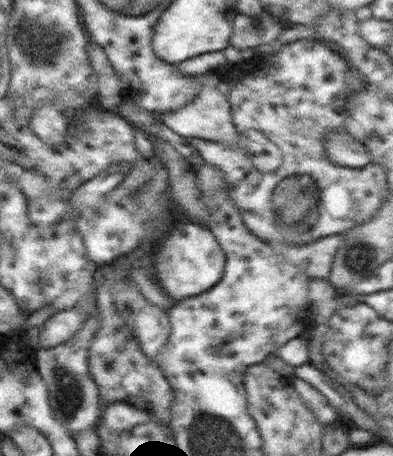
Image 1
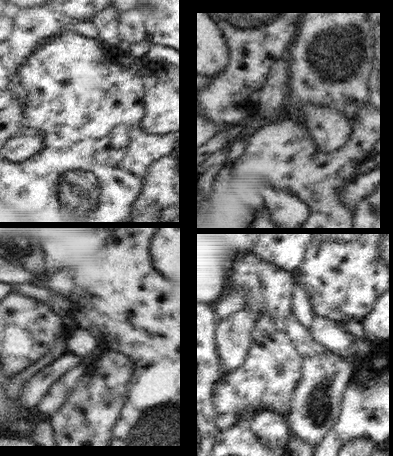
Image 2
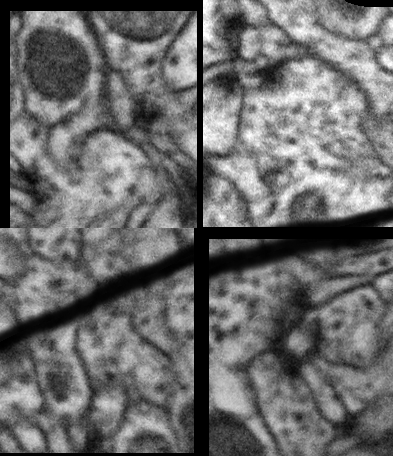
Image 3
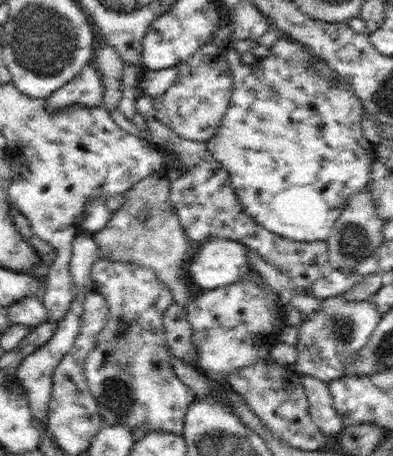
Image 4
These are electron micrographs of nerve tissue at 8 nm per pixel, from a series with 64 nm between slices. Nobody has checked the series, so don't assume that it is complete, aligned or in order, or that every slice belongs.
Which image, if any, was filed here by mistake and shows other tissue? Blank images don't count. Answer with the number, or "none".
none

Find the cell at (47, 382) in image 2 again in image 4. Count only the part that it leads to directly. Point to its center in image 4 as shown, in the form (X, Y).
(384, 399)

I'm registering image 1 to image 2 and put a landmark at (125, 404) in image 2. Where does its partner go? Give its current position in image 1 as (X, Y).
(250, 415)

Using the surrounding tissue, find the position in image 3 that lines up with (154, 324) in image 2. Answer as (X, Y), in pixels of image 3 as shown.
(226, 322)

